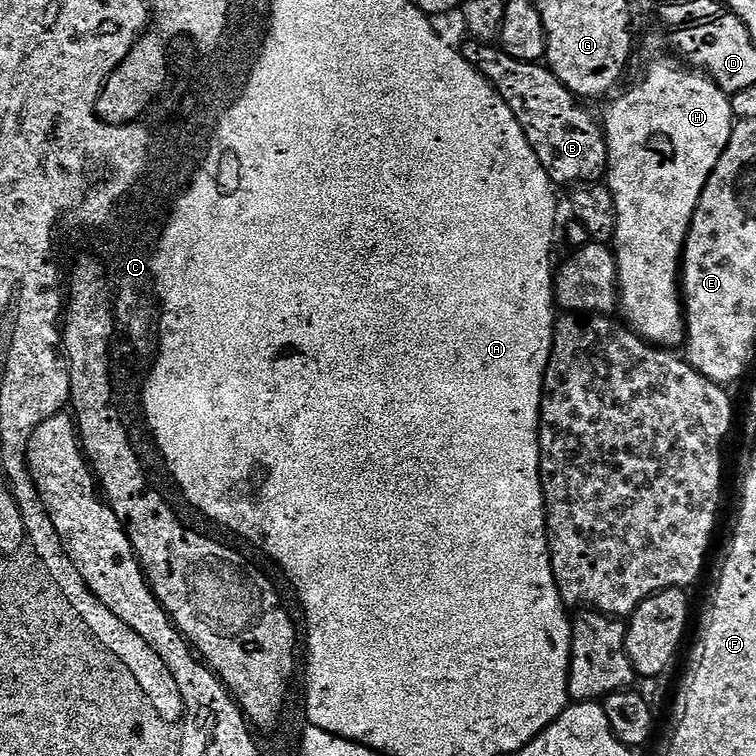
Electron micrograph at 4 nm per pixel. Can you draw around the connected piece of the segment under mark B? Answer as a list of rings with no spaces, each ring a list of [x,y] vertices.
[[[468,38],[465,41],[462,55],[466,58],[466,62],[470,62],[470,66],[479,70],[491,82],[492,89],[503,98],[506,106],[510,106],[510,110],[514,114],[514,118],[518,118],[534,154],[538,154],[538,162],[542,162],[542,170],[546,170],[553,185],[576,184],[581,180],[584,183],[581,185],[588,186],[593,182],[603,181],[608,170],[608,143],[604,140],[604,130],[598,123],[597,117],[595,120],[580,105],[583,103],[578,99],[576,93],[570,91],[552,73],[552,69],[543,63],[531,64],[525,60],[516,60],[510,54],[506,54],[503,48],[482,40]]]

